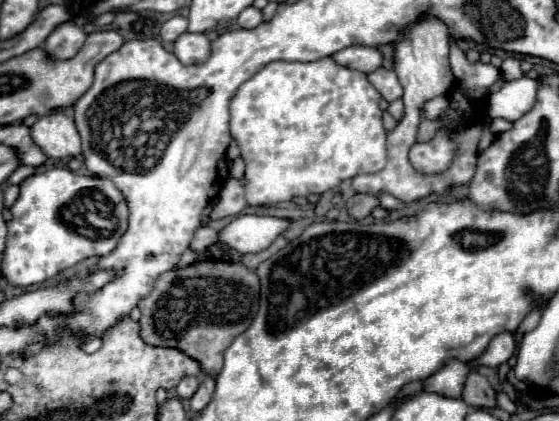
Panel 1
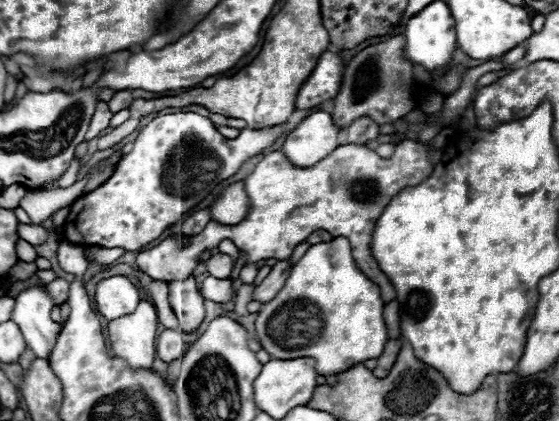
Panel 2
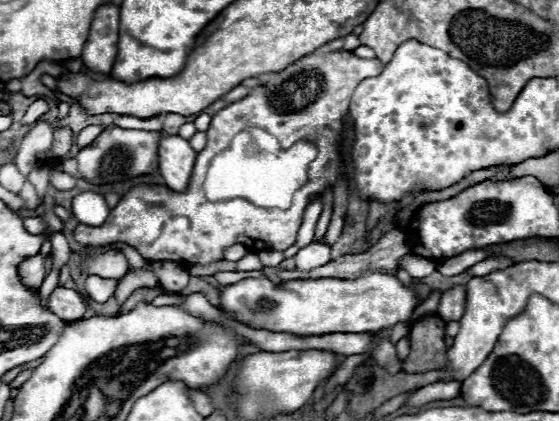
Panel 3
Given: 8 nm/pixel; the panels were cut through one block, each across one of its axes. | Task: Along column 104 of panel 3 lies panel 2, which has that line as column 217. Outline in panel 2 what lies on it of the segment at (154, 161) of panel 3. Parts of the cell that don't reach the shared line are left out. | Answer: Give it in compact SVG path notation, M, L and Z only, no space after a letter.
M176 112L164 114L154 118L148 126L138 132L134 140L132 152L124 154L114 168L114 174L100 184L96 190L76 198L70 206L70 214L64 222L64 240L70 244L90 244L90 246L104 246L104 248L124 248L124 250L138 250L144 244L156 240L168 226L182 220L184 212L192 210L198 202L202 202L210 192L212 184L218 184L232 174L252 156L260 154L264 148L272 146L280 136L288 136L296 126L290 122L262 128L262 130L248 130L244 128L238 138L228 140L224 138L216 126L194 112Z

